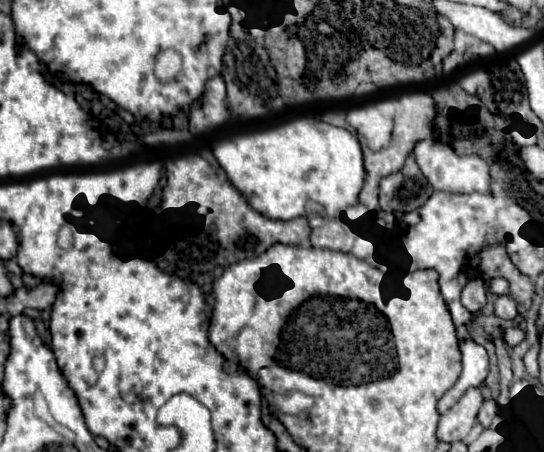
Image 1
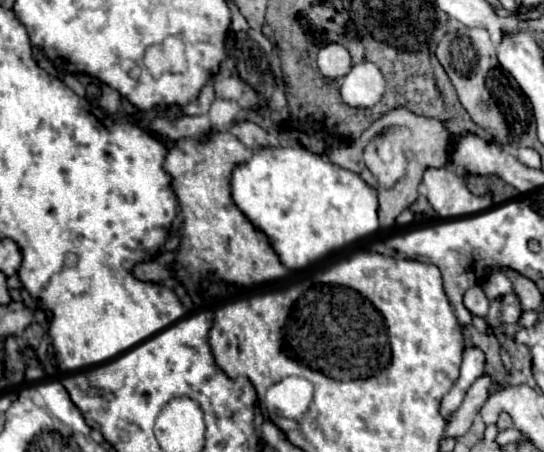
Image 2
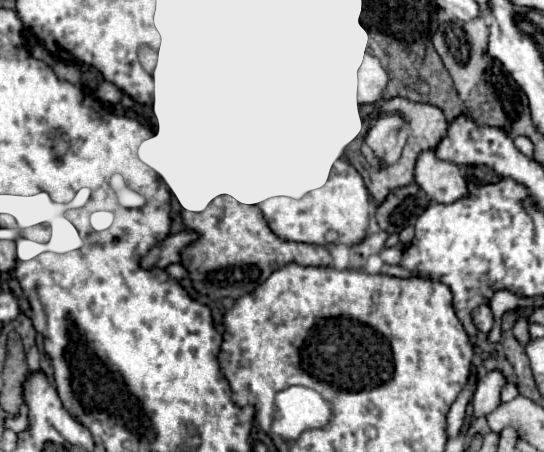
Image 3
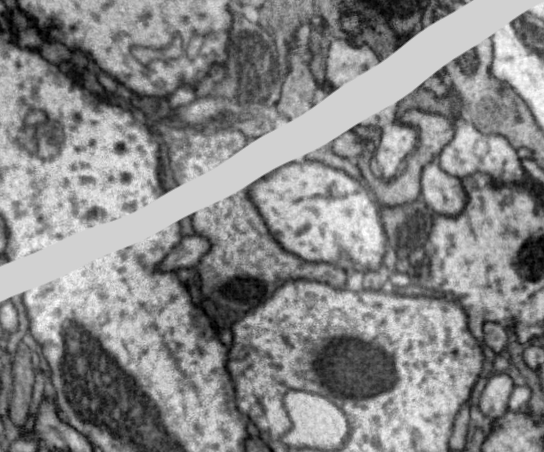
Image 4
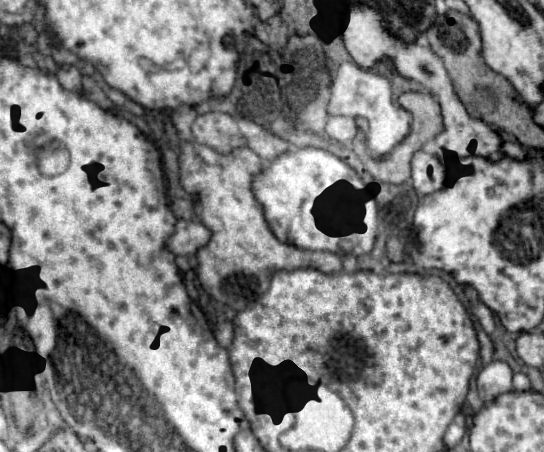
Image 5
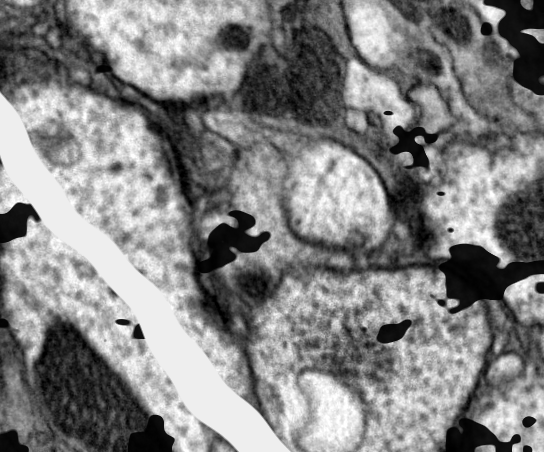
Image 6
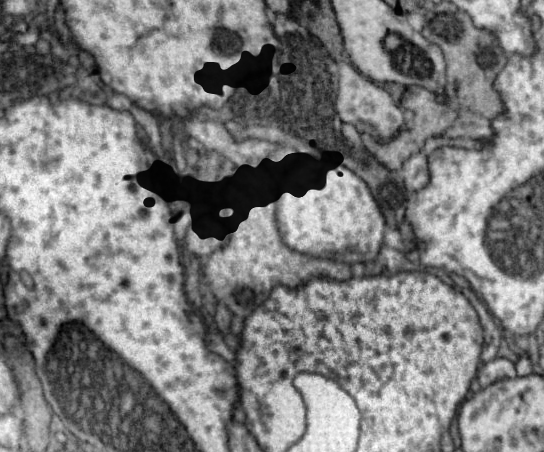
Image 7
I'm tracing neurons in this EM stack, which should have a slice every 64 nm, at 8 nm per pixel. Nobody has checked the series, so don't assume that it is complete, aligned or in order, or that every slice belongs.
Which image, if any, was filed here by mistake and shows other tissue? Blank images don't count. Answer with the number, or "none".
none

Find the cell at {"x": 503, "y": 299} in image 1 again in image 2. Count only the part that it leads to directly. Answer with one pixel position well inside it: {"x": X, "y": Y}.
{"x": 510, "y": 307}

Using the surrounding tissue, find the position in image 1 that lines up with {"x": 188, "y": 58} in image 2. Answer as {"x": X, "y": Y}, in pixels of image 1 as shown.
{"x": 191, "y": 72}

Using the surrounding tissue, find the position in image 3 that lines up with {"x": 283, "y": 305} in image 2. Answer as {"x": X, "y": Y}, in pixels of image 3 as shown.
{"x": 292, "y": 328}

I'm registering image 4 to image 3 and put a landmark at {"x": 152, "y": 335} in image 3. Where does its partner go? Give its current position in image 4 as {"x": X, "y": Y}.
{"x": 155, "y": 341}

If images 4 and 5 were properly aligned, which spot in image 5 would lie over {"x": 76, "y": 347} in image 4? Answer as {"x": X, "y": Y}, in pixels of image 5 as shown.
{"x": 71, "y": 338}

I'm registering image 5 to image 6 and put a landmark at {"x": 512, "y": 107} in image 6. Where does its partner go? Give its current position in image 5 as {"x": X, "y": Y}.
{"x": 507, "y": 111}

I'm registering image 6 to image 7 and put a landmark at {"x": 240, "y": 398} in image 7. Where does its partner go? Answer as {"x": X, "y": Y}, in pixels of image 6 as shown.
{"x": 255, "y": 387}

